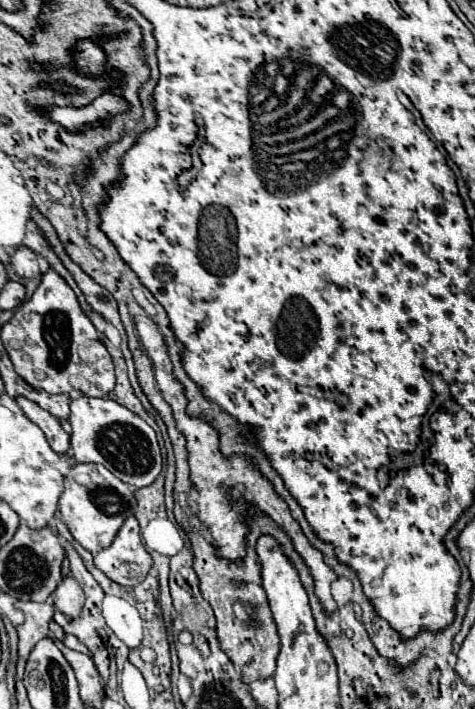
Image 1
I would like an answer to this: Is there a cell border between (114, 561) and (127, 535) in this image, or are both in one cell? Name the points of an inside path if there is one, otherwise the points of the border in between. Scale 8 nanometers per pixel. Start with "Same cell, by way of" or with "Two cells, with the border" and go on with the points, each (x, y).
Same cell, by way of (118, 547)

